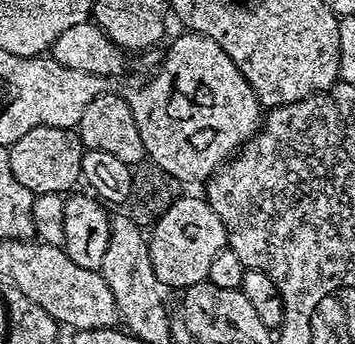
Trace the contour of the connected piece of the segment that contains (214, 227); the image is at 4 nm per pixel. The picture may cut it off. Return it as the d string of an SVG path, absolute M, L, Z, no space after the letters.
M180 195L175 198L169 211L165 211L165 215L155 222L147 246L159 284L164 287L172 285L176 291L182 291L193 283L207 280L213 259L217 259L222 249L228 248L227 231L221 219L217 219L213 207L202 196Z

